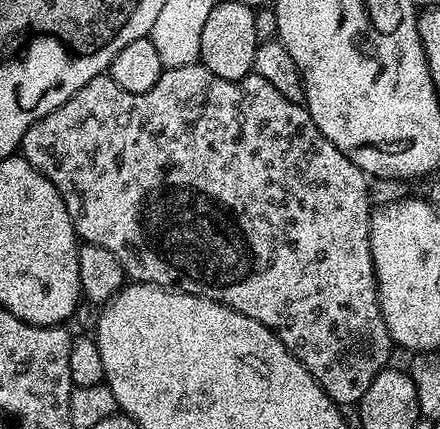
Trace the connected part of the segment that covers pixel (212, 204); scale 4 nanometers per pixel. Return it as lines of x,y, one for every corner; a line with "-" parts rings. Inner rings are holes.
197,62
190,66
165,68
150,90
142,94
130,94
130,90
122,90
122,86
118,86
111,76
95,76
86,82
86,86
82,86
82,90
58,106
58,110
35,120
26,130
19,151
30,162
30,166
43,174
54,190
58,190
77,237
85,244
110,250
110,254
122,262
124,275
129,281
157,284
160,288
205,296
208,300
246,314
246,318
254,318
254,322
262,322
262,326
271,328
272,333
292,351
294,358
298,358
298,362
310,370
312,377
334,403
341,406
359,405
366,390
370,390
370,382
378,378
382,369
389,367
391,360
388,359
392,356
394,345
382,318
376,293
374,262
370,254
369,177
361,168
354,166
354,162
350,162
350,158
346,158
342,150
334,146
334,142
327,140
318,126
314,126
314,118
310,118
304,104
295,104
290,102
290,98
282,98
282,94
278,94
278,90
274,90
266,78
255,74
244,76
241,80
218,78
218,74
210,74
204,64

